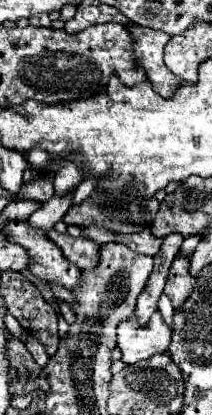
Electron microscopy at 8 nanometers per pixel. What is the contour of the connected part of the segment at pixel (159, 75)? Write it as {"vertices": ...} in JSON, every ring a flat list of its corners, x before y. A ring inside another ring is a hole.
{"vertices":[[158,64,158,70,146,70,148,72,148,80,156,86,156,90,162,96,170,96,174,86,180,84,180,80,176,76,170,74,170,70,166,68,166,64]]}

